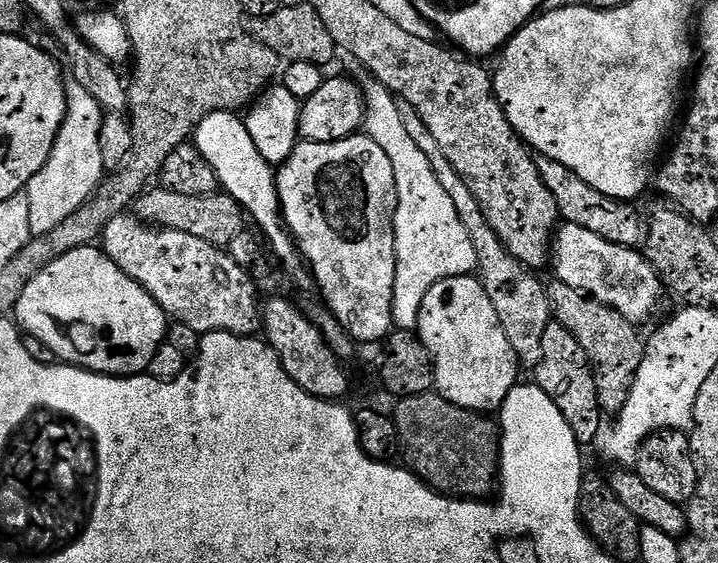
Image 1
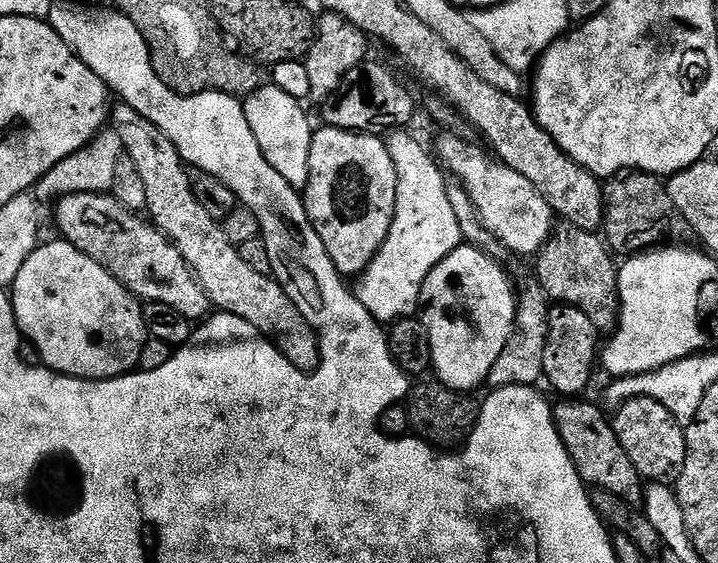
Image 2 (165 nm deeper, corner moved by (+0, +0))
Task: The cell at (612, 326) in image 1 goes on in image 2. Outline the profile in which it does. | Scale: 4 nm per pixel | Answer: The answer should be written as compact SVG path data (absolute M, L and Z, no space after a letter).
M560 222L551 229L547 242L534 257L534 278L548 295L549 301L582 310L582 314L594 322L597 333L608 334L615 329L620 318L618 264L612 259L613 253L596 232L587 232L570 223Z

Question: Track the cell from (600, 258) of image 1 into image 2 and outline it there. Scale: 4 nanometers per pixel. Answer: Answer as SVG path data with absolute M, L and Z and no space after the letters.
M440 134L436 140L434 156L447 171L452 171L455 179L470 194L470 202L478 210L486 230L494 234L508 248L509 253L535 257L547 242L554 224L554 213L546 199L518 171L503 164L496 156L483 148L471 148L463 144L456 134Z

